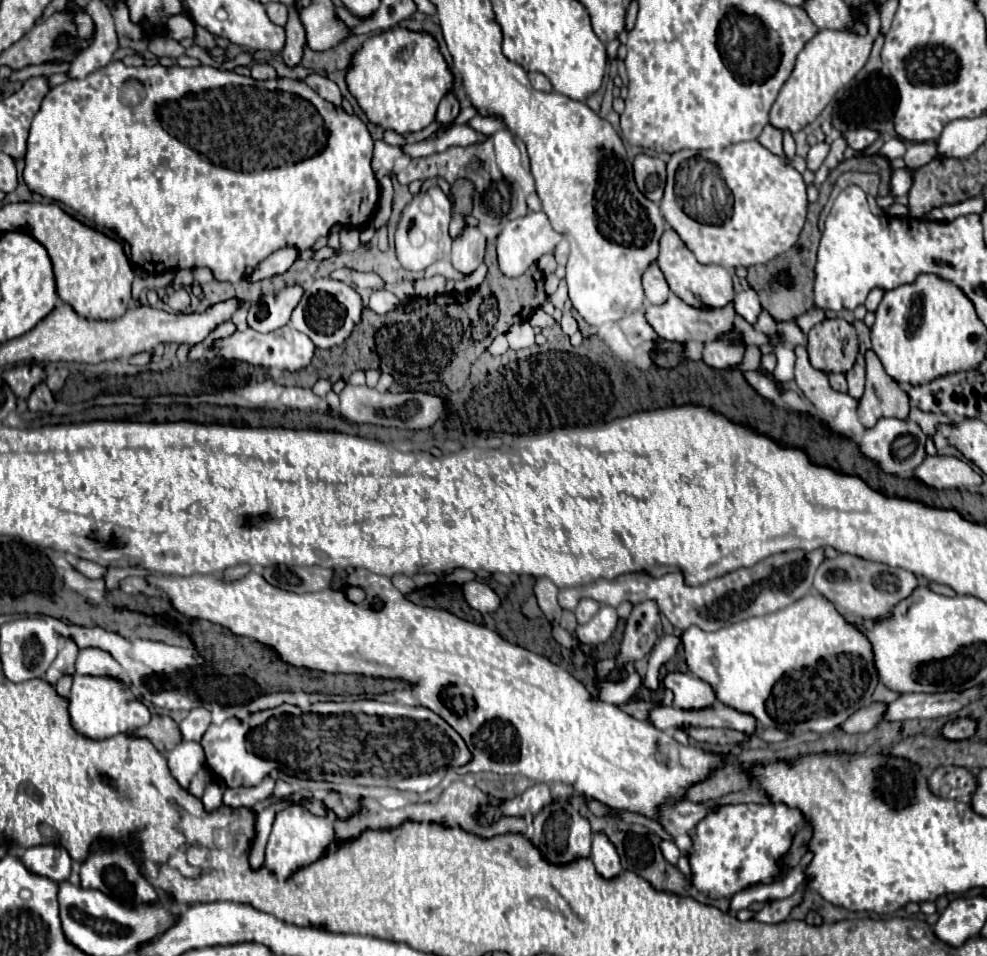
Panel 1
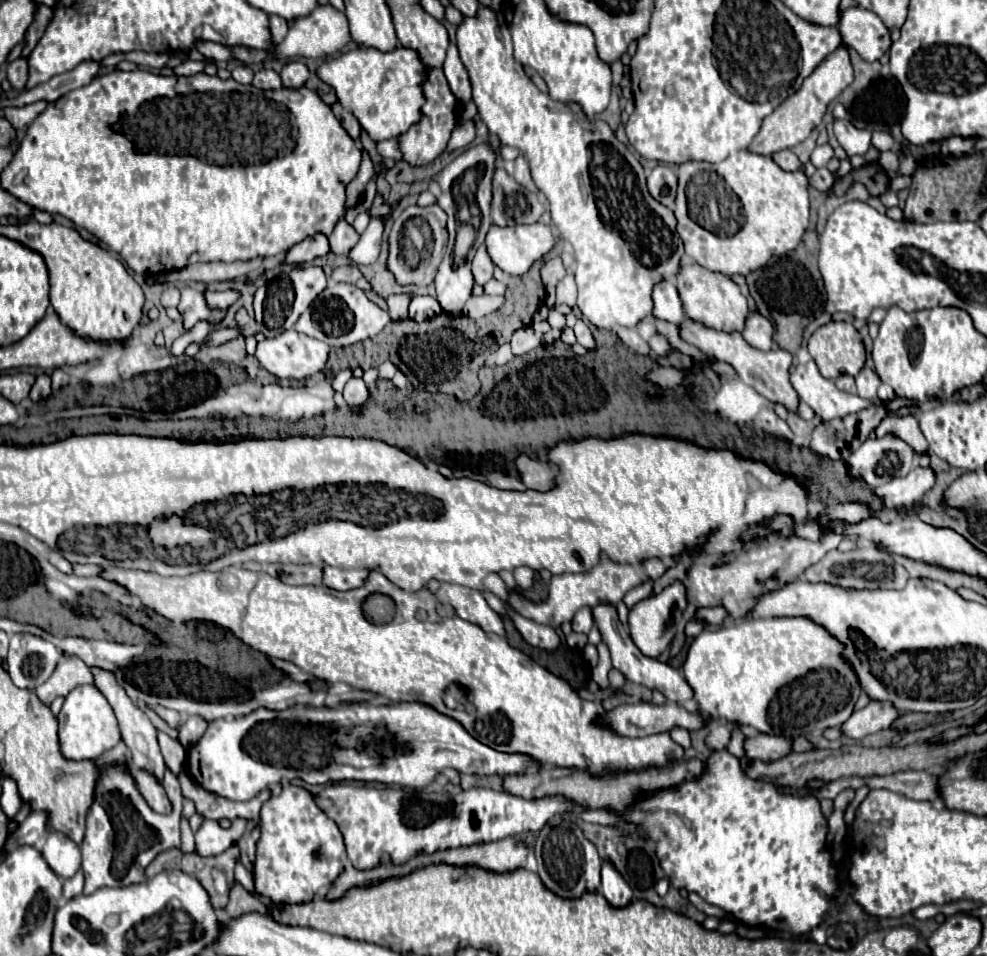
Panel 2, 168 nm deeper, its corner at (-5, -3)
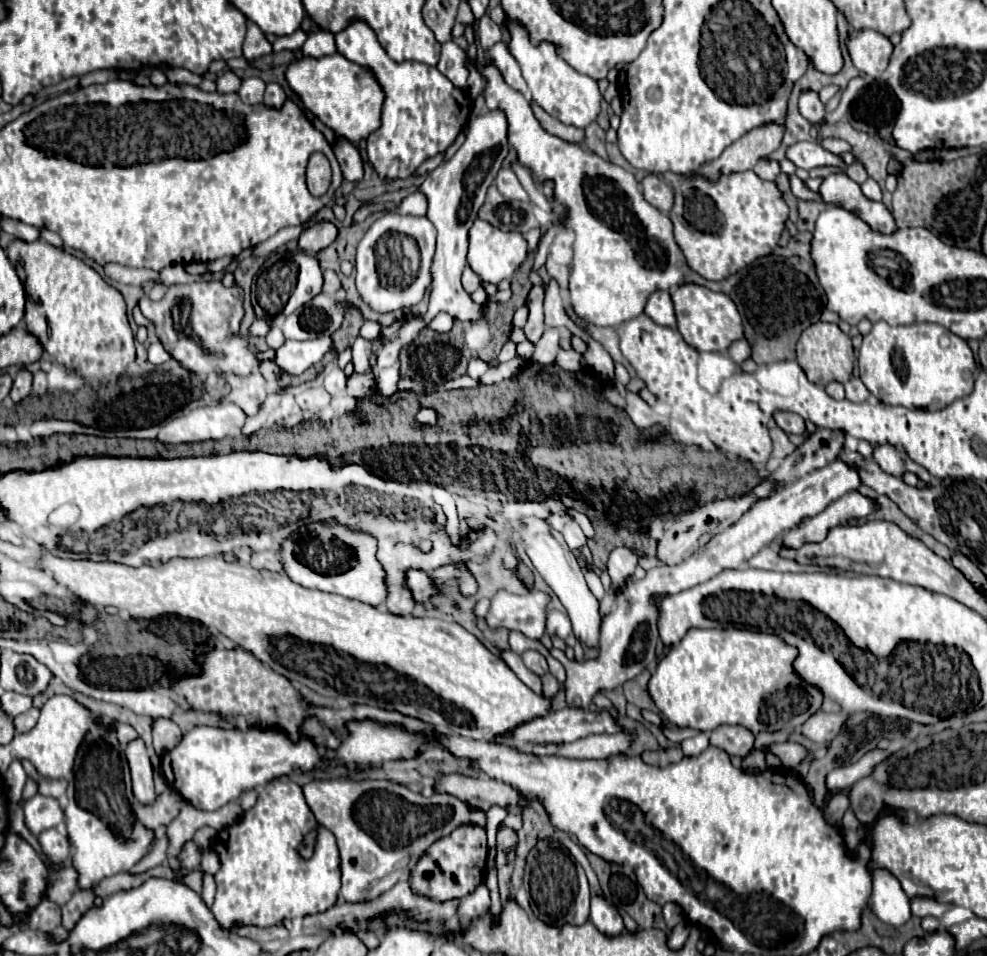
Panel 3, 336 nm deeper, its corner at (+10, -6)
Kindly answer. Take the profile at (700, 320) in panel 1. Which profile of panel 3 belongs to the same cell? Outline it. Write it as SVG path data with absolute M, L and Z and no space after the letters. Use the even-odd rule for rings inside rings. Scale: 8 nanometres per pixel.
M789 412L775 414L775 422L787 434L805 434L807 432L805 420L801 416L797 416L797 414L789 414Z

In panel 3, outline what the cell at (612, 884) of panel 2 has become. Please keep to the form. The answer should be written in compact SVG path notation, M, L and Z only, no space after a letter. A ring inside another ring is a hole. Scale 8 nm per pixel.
M597 896L591 898L591 918L589 918L589 920L593 922L593 926L595 926L601 934L605 934L605 936L609 936L609 938L619 936L619 934L625 932L625 924L623 924L621 916L619 916L617 910L615 910L607 900L603 900L603 898L597 898Z

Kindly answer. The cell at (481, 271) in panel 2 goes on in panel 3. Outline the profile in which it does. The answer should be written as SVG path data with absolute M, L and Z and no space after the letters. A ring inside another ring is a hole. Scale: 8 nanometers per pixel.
M467 266L467 268L463 270L463 288L465 288L465 292L473 294L473 292L479 288L479 284L481 284L479 276L477 276L477 274Z

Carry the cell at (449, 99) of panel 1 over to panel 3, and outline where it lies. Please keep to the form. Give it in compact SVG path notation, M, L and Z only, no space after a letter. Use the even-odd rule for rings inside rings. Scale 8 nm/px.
M445 42L443 50L441 50L441 60L437 64L437 68L457 86L457 88L465 88L467 84L467 54L463 48L459 48L455 42Z

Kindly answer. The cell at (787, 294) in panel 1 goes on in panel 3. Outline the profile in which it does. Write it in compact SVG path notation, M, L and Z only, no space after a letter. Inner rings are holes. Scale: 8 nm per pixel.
M765 256L745 268L741 282L729 294L743 318L745 340L751 346L751 358L761 364L795 360L795 344L801 332L819 320L825 306L825 294L817 282L815 266L805 258Z

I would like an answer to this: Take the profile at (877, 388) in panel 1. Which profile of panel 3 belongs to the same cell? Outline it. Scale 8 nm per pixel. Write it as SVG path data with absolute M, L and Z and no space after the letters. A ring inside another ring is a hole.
M877 446L873 458L879 464L879 468L891 476L903 476L903 472L909 470L923 482L931 482L931 474L923 466L917 466L905 452L897 450L895 446Z

